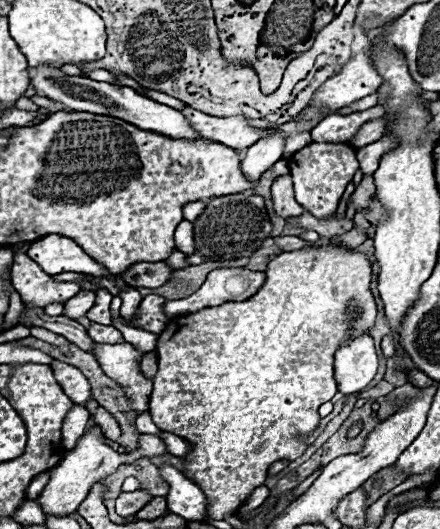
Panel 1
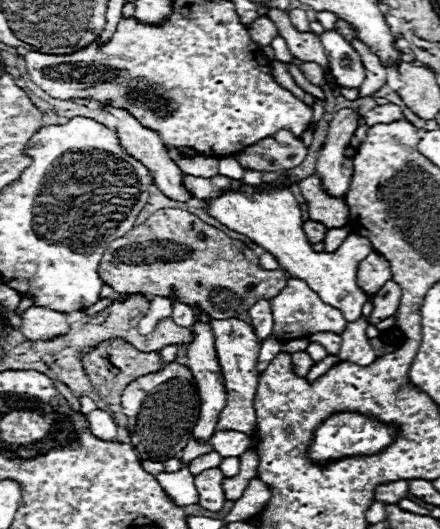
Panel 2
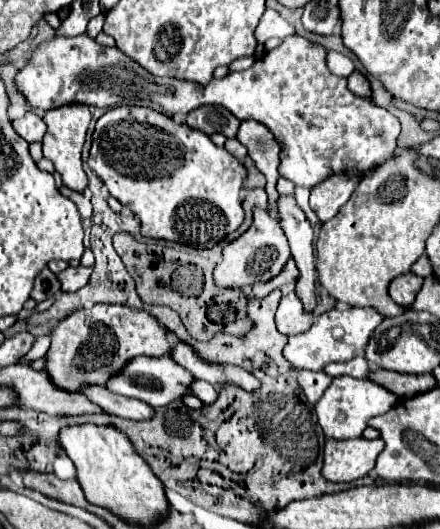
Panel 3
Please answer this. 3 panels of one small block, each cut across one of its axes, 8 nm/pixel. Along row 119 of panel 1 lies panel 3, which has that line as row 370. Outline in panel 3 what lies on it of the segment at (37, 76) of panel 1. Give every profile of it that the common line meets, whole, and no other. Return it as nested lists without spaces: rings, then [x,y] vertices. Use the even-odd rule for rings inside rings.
[[[138,356],[138,358],[130,358],[130,362],[126,362],[126,368],[122,368],[118,374],[110,376],[106,380],[106,388],[114,394],[122,394],[122,396],[130,396],[130,398],[138,398],[142,402],[146,402],[148,406],[166,406],[172,400],[182,398],[184,394],[188,394],[188,386],[194,380],[194,376],[184,370],[182,366],[178,366],[170,356],[162,356],[162,358],[146,358],[146,356]]]

